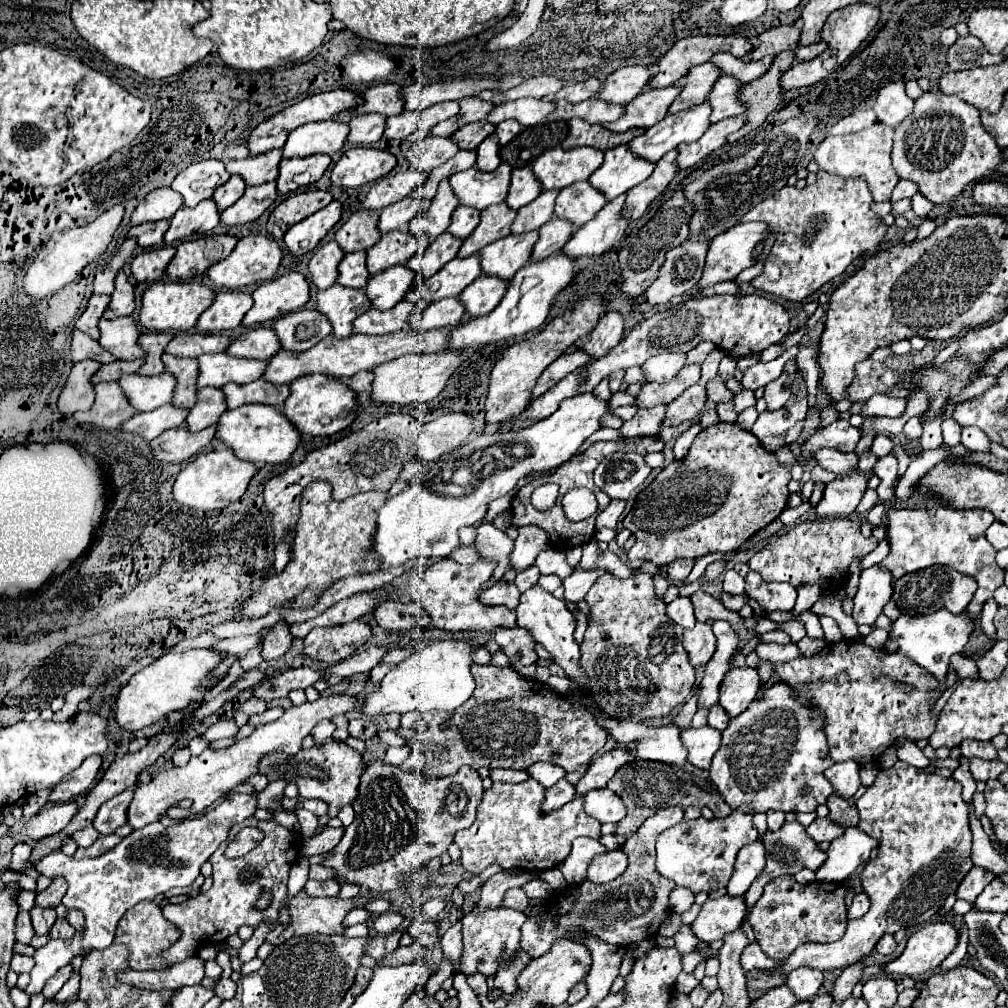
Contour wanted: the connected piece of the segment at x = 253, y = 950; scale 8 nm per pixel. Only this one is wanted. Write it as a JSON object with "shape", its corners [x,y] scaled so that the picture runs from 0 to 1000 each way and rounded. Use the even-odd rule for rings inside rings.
{"shape":[[[259,918],[259,920],[255,920],[255,922],[253,922],[253,926],[251,926],[251,930],[249,930],[247,934],[243,934],[243,936],[241,936],[241,939],[237,939],[237,941],[235,941],[235,949],[237,949],[237,953],[239,953],[239,955],[249,953],[249,951],[255,947],[255,941],[257,941],[257,938],[261,936],[261,932],[263,932],[263,928],[265,928],[265,924],[267,924],[267,918]]]}

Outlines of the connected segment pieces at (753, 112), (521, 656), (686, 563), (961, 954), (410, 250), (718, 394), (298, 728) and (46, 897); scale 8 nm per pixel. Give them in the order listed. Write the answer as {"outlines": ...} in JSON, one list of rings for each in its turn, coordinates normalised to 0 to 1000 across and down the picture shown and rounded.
{"outlines":[[[[777,51],[769,57],[765,68],[757,76],[745,80],[741,86],[735,88],[733,98],[741,104],[743,122],[737,128],[733,128],[731,132],[723,134],[725,142],[739,136],[743,130],[751,128],[755,122],[759,122],[761,116],[775,104],[777,88],[773,84],[773,78],[787,63],[789,63],[789,53],[787,51]]],[[[493,624],[491,626],[491,636],[497,642],[497,646],[505,652],[507,662],[515,666],[517,662],[533,658],[533,648],[531,648],[531,636],[521,624]]],[[[674,555],[674,557],[670,557],[670,559],[666,559],[666,561],[662,563],[662,568],[664,568],[666,574],[670,574],[670,576],[678,576],[678,574],[686,568],[688,561],[689,561],[688,555]]],[[[955,917],[955,924],[952,926],[951,936],[948,941],[945,943],[941,949],[939,949],[932,958],[935,963],[941,963],[950,958],[953,952],[957,949],[960,939],[960,922],[957,917]]],[[[404,229],[382,231],[366,249],[364,249],[364,267],[368,273],[374,273],[390,263],[402,263],[418,243],[418,235]]],[[[709,372],[709,376],[705,376],[701,382],[701,398],[703,400],[715,400],[715,398],[725,398],[725,388],[719,384],[715,372]]],[[[336,689],[316,691],[313,697],[303,697],[303,699],[285,703],[275,715],[255,721],[247,731],[233,735],[229,741],[203,743],[197,751],[189,751],[189,755],[184,761],[160,763],[154,771],[150,771],[148,777],[136,781],[132,795],[128,797],[128,803],[126,803],[128,818],[132,822],[140,822],[152,814],[158,814],[160,811],[166,809],[168,803],[176,801],[178,795],[184,795],[184,793],[189,795],[189,801],[188,801],[189,809],[201,807],[215,791],[233,783],[235,779],[243,777],[249,769],[253,769],[257,765],[257,755],[263,749],[269,749],[275,745],[293,749],[295,745],[299,745],[299,735],[307,729],[307,725],[313,721],[314,715],[328,713],[330,709],[342,709],[344,705],[352,701],[352,697],[354,697],[354,691],[336,691]]],[[[55,870],[53,876],[45,884],[37,886],[35,900],[57,900],[63,888],[64,888],[64,874],[61,870]]]]}

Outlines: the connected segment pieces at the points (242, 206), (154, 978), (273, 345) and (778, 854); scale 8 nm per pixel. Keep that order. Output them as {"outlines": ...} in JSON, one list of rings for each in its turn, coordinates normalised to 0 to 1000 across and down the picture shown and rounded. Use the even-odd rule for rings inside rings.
{"outlines":[[[[271,180],[263,184],[245,186],[241,195],[229,203],[225,209],[219,211],[219,221],[223,223],[241,223],[247,219],[253,219],[257,213],[263,211],[263,207],[273,199],[275,186]]],[[[188,949],[180,955],[168,957],[166,961],[160,963],[136,963],[136,961],[124,961],[116,965],[116,971],[120,975],[134,977],[138,981],[148,981],[148,983],[160,983],[160,981],[176,981],[180,977],[195,977],[203,969],[201,965],[201,951]]],[[[255,324],[241,332],[237,332],[225,346],[231,354],[245,354],[245,356],[269,356],[279,348],[279,340],[269,324]]],[[[787,814],[787,816],[779,816],[773,824],[761,824],[759,830],[755,832],[757,838],[759,838],[759,848],[761,848],[761,858],[759,858],[759,864],[751,870],[751,876],[747,876],[743,880],[743,884],[739,886],[739,896],[743,902],[747,902],[747,898],[751,896],[751,892],[757,888],[757,880],[765,874],[765,872],[771,872],[775,868],[787,868],[791,864],[795,864],[797,860],[805,862],[805,864],[811,864],[811,860],[814,860],[814,856],[818,854],[818,844],[814,844],[811,840],[811,836],[807,832],[803,832],[799,820],[793,816],[793,814]]]]}

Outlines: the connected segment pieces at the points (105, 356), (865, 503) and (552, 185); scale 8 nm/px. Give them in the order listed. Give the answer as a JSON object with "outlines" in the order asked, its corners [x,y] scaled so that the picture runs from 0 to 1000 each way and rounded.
{"outlines":[[[[74,328],[72,330],[72,338],[70,338],[70,352],[72,352],[72,358],[82,358],[82,356],[94,356],[98,360],[110,360],[114,358],[112,352],[104,346],[100,346],[98,338],[90,336],[88,332],[80,330],[80,328]]],[[[858,487],[852,501],[849,503],[848,508],[852,510],[860,509],[871,498],[871,491],[869,487]]],[[[586,146],[545,148],[531,162],[529,172],[539,188],[559,188],[572,180],[582,180],[584,174],[598,162],[598,152]]]]}

